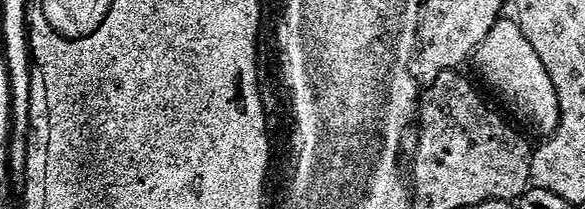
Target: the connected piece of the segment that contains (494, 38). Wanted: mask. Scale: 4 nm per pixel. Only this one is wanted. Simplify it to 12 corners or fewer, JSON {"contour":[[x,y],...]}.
{"contour":[[499,18],[472,64],[538,138],[558,92],[517,19]]}

